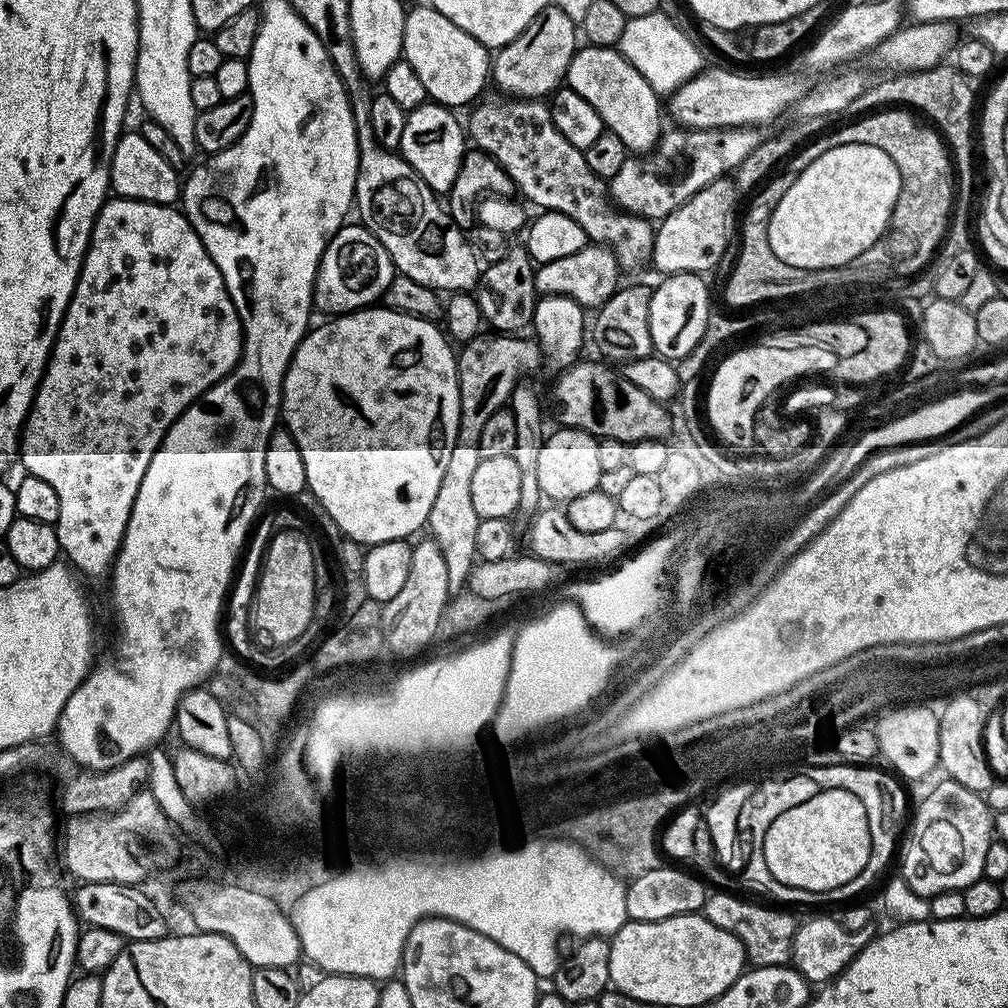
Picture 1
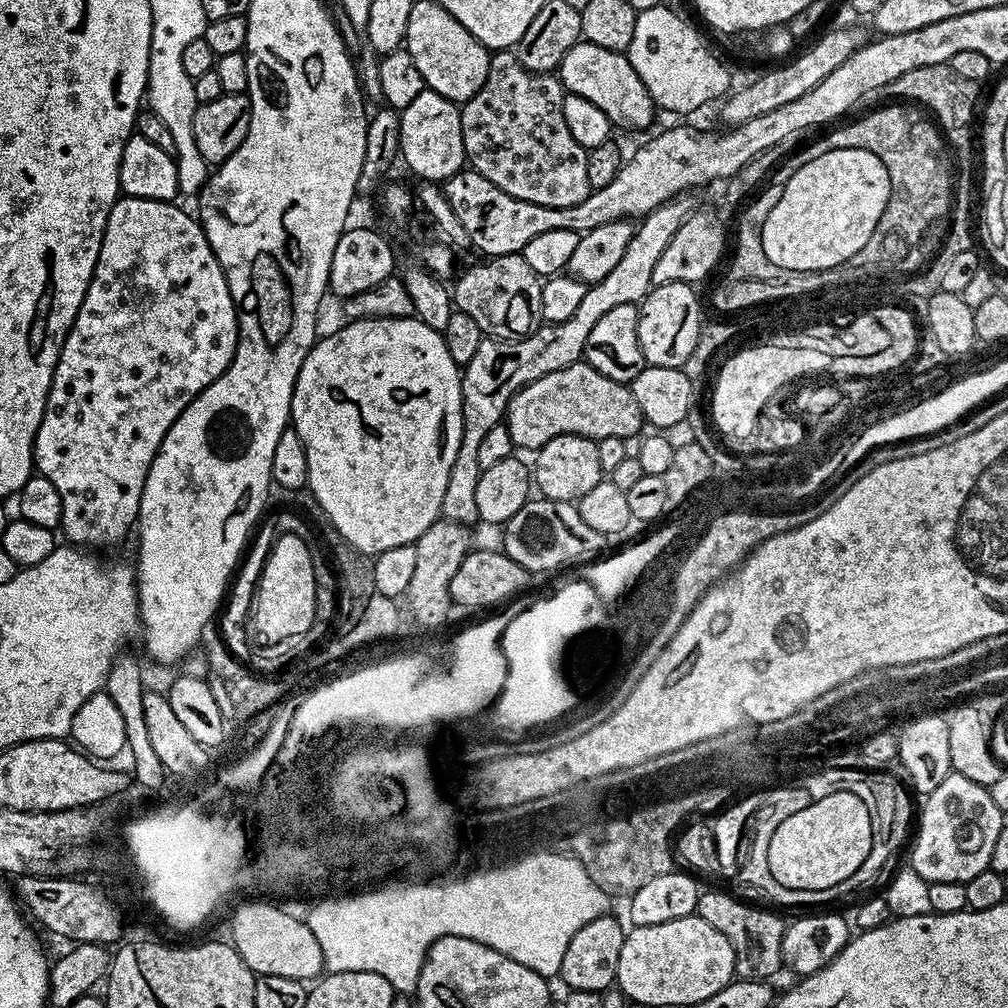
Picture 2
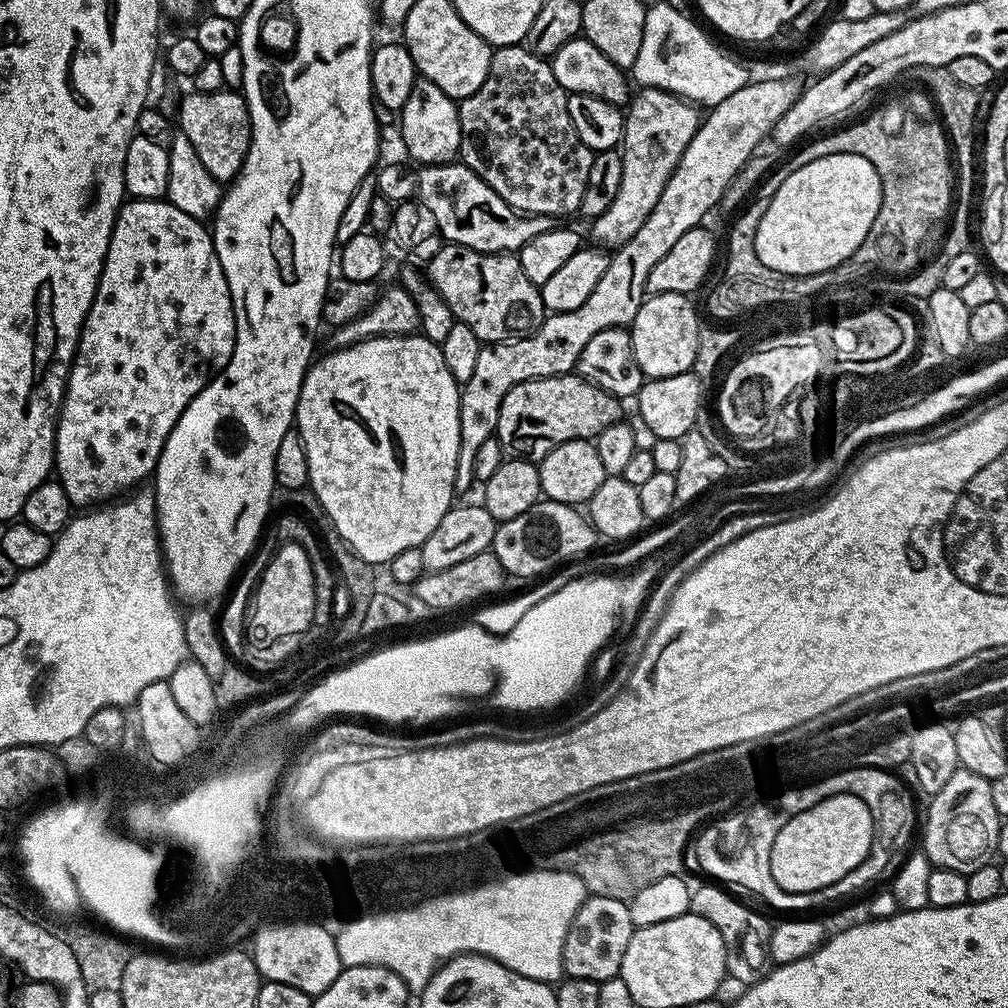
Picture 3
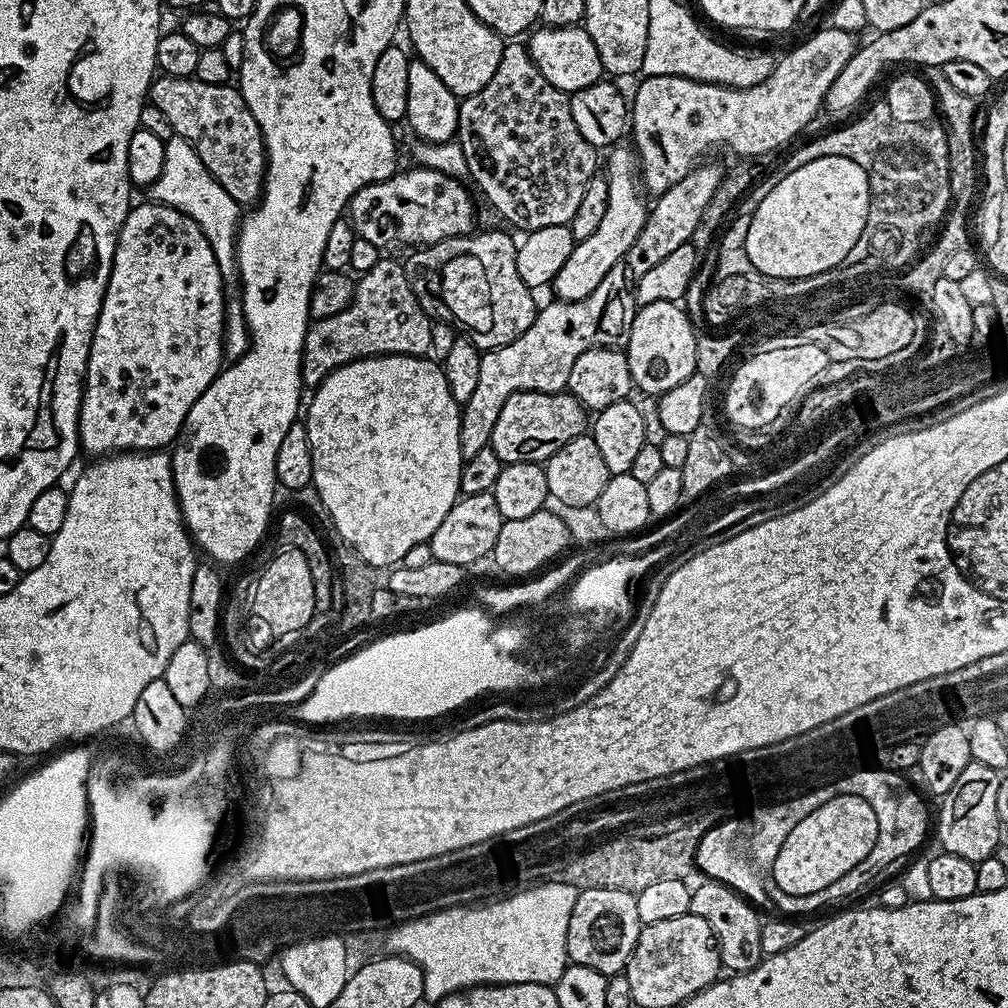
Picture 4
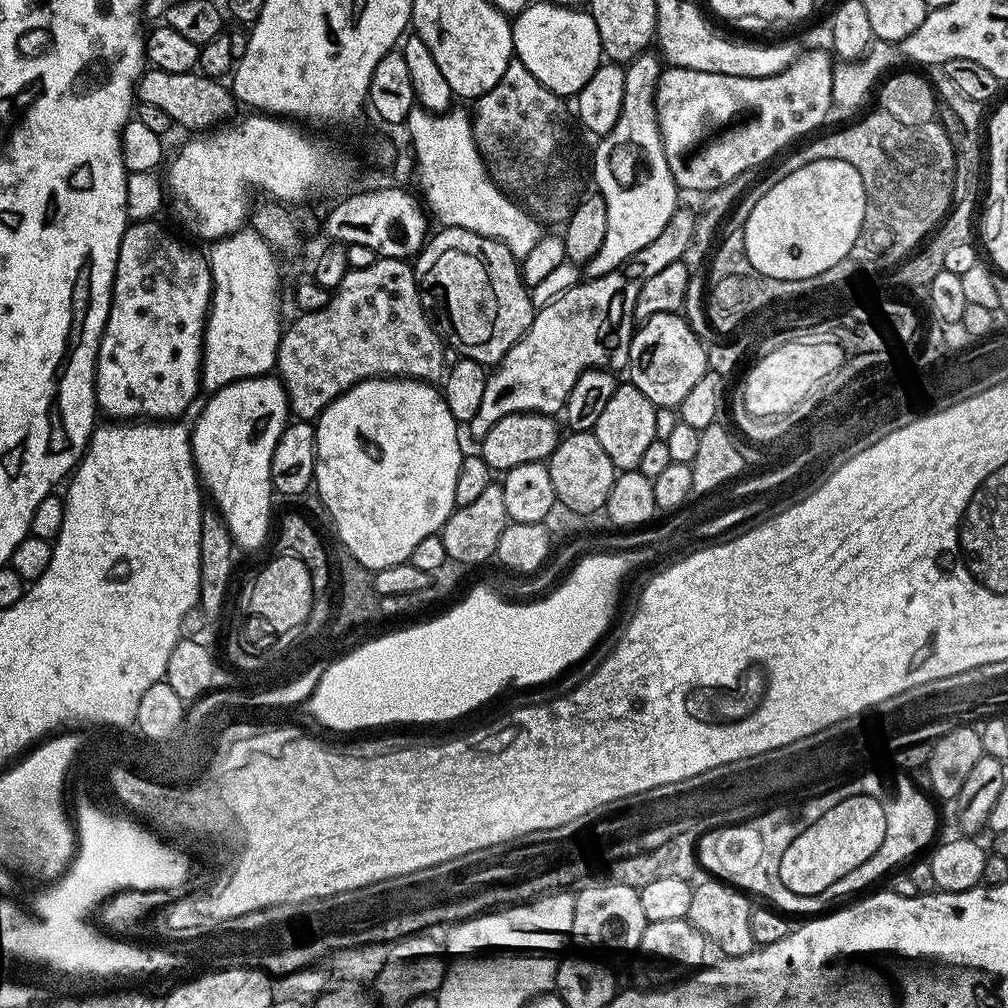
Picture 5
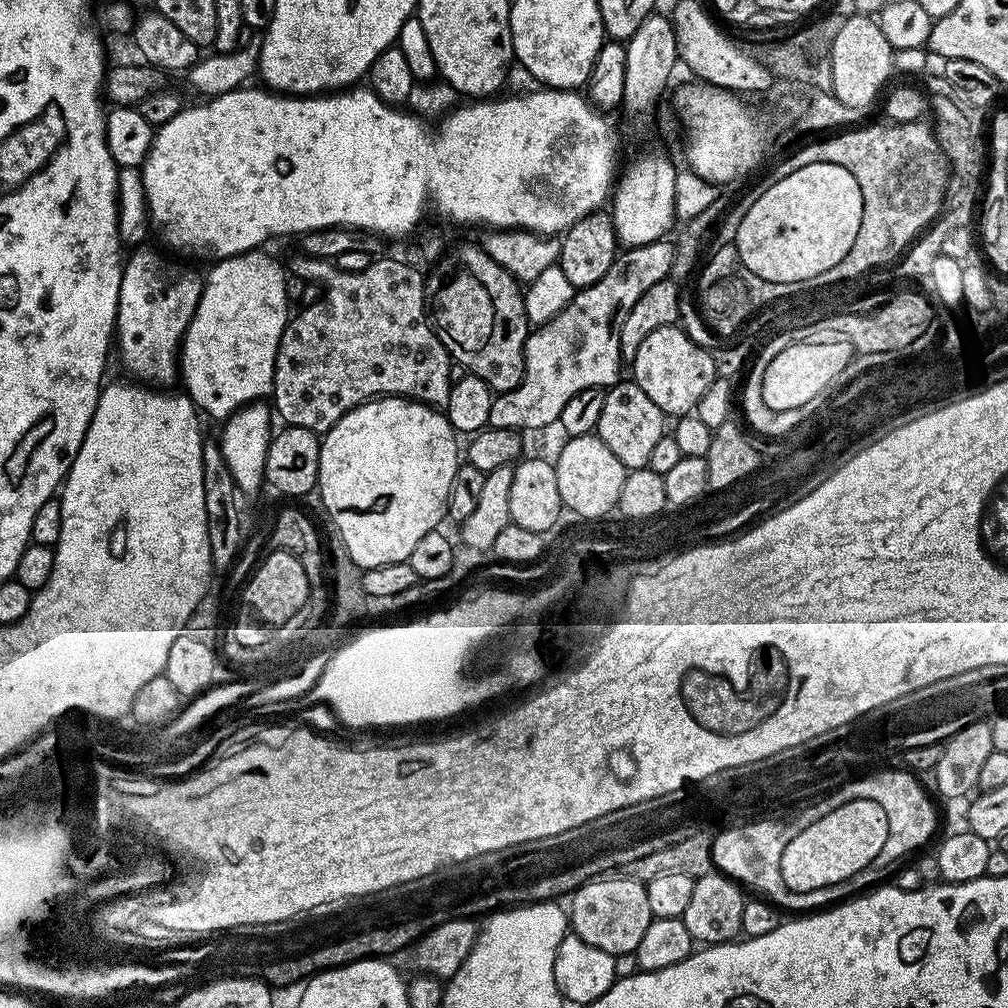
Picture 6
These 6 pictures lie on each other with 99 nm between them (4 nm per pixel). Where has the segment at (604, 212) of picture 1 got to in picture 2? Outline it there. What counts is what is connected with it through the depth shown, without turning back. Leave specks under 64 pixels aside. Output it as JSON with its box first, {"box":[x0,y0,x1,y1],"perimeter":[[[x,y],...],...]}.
{"box":[460,50,589,206],"perimeter":[[[496,50],[489,55],[486,82],[460,108],[464,154],[471,171],[482,174],[498,190],[538,206],[578,206],[589,194],[586,178],[586,150],[574,142],[566,126],[564,98],[566,89],[555,75],[531,72],[512,50]]]}

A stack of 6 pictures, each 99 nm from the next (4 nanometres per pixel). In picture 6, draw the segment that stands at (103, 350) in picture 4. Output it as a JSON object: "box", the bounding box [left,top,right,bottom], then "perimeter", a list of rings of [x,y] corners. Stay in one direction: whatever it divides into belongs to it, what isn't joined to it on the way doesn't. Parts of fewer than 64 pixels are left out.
{"box":[114,246,202,386],"perimeter":[[[149,246],[135,249],[132,257],[125,259],[120,273],[120,293],[116,307],[114,325],[114,348],[120,351],[120,360],[129,372],[144,386],[168,386],[178,376],[178,353],[184,339],[184,332],[190,326],[190,318],[194,318],[194,310],[200,301],[202,276],[192,268],[183,268],[164,256],[159,256]]]}

